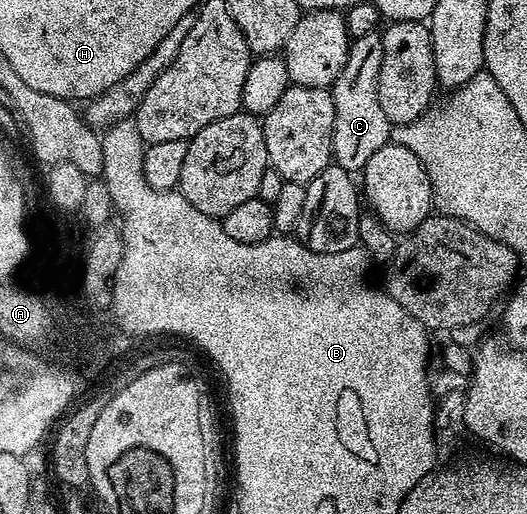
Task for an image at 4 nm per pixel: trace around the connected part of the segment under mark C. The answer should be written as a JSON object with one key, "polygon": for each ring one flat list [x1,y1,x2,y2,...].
{"polygon":[[372,33,354,40,347,51,345,69,337,77,330,88,335,106,335,128,333,129,333,145,331,153,334,166,344,167,352,173,362,172,363,166,389,142,393,135,393,125,385,117,381,109,381,101,377,101,377,77,381,73,381,53,383,52,383,36]]}

